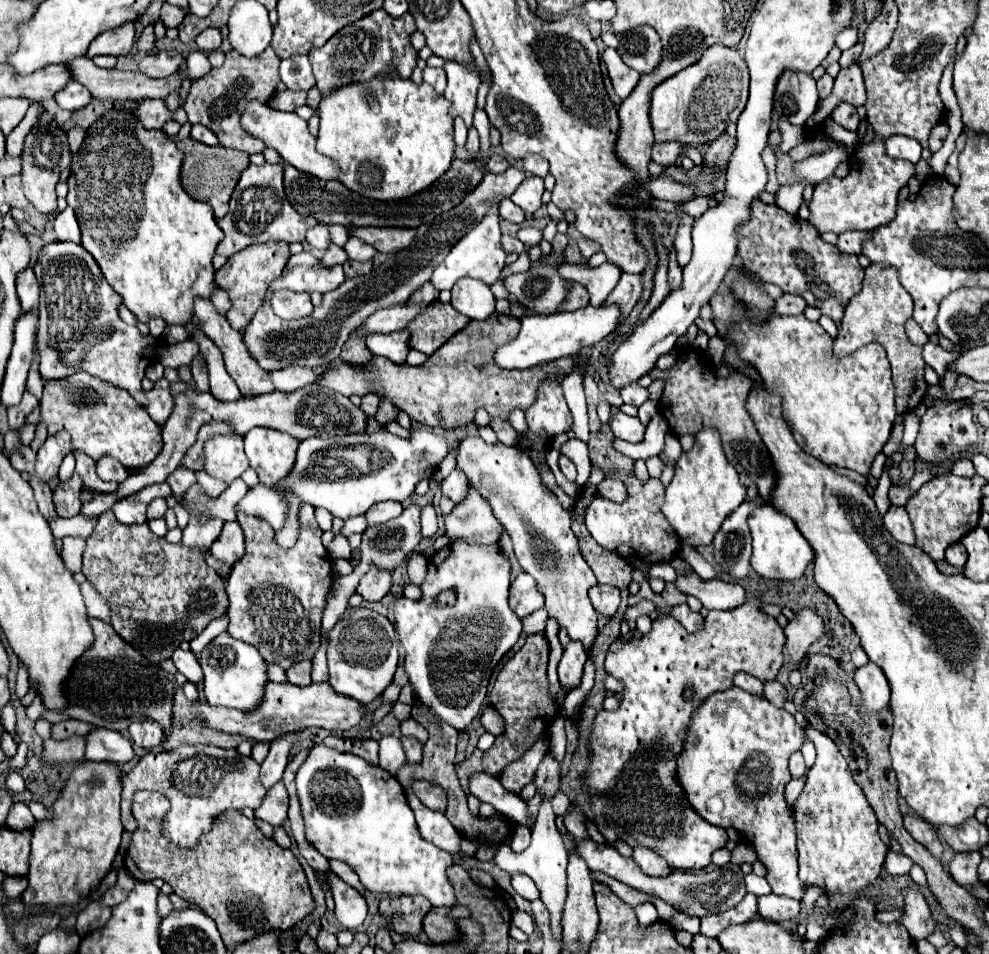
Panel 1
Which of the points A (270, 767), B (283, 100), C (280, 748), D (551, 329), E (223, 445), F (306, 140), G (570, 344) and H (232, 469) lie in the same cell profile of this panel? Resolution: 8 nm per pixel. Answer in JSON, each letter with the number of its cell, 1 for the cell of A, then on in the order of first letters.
{"A":1,"B":2,"C":1,"D":3,"E":4,"F":5,"G":3,"H":4}

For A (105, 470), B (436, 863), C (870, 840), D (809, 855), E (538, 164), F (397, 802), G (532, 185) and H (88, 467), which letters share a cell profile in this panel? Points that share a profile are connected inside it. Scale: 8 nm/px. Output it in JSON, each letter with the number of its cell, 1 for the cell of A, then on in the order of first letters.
{"A":1,"B":2,"C":3,"D":3,"E":4,"F":2,"G":5,"H":6}

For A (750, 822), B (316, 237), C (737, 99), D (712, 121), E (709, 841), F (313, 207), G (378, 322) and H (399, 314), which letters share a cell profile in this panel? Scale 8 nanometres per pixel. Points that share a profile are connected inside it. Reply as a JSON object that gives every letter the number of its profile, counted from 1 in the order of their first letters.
{"A":1,"B":2,"C":3,"D":3,"E":4,"F":5,"G":6,"H":6}

